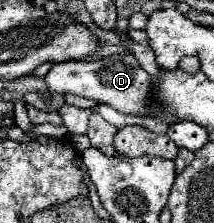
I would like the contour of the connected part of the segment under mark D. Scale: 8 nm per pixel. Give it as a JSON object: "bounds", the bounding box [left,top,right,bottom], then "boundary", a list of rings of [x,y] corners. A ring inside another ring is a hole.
{"bounds":[45,54,151,114],"boundary":[[[113,54],[99,60],[69,60],[57,62],[45,76],[45,86],[53,94],[77,94],[109,104],[123,114],[137,114],[147,106],[147,90],[151,90],[151,76],[139,66],[133,54]]]}

